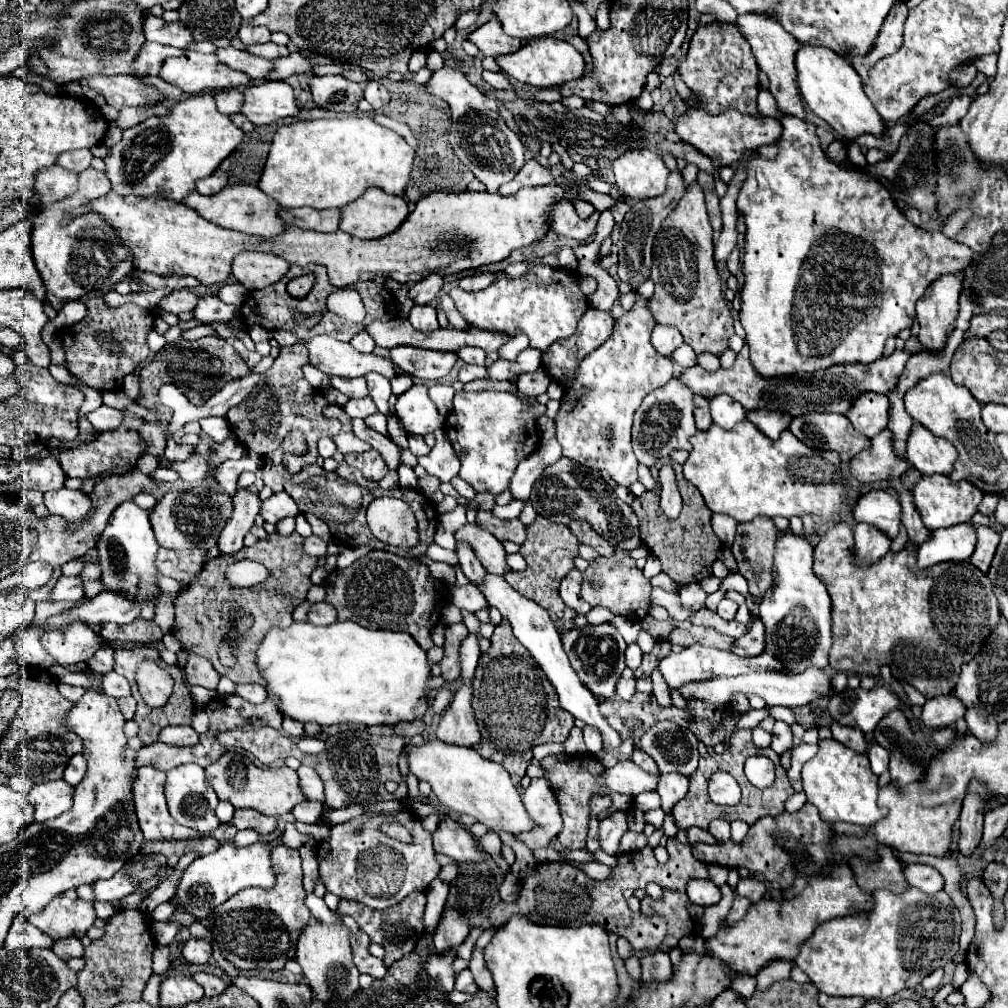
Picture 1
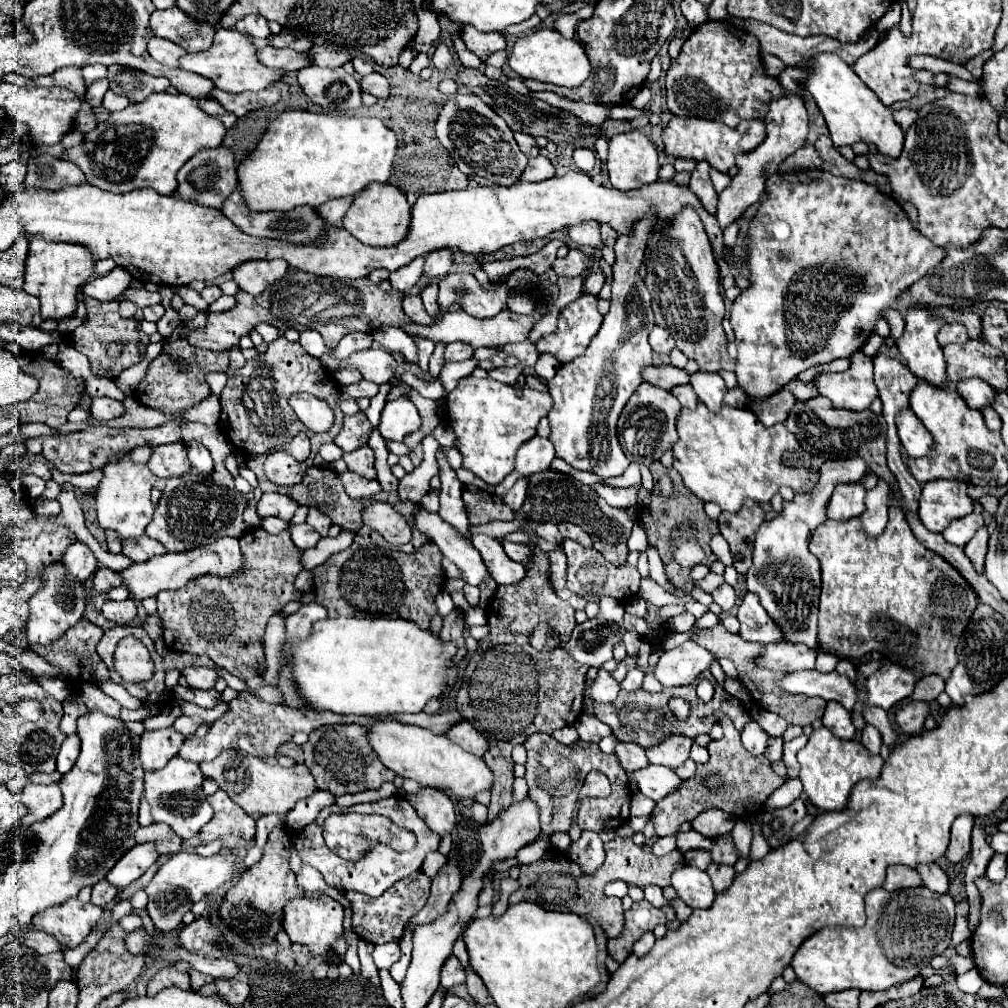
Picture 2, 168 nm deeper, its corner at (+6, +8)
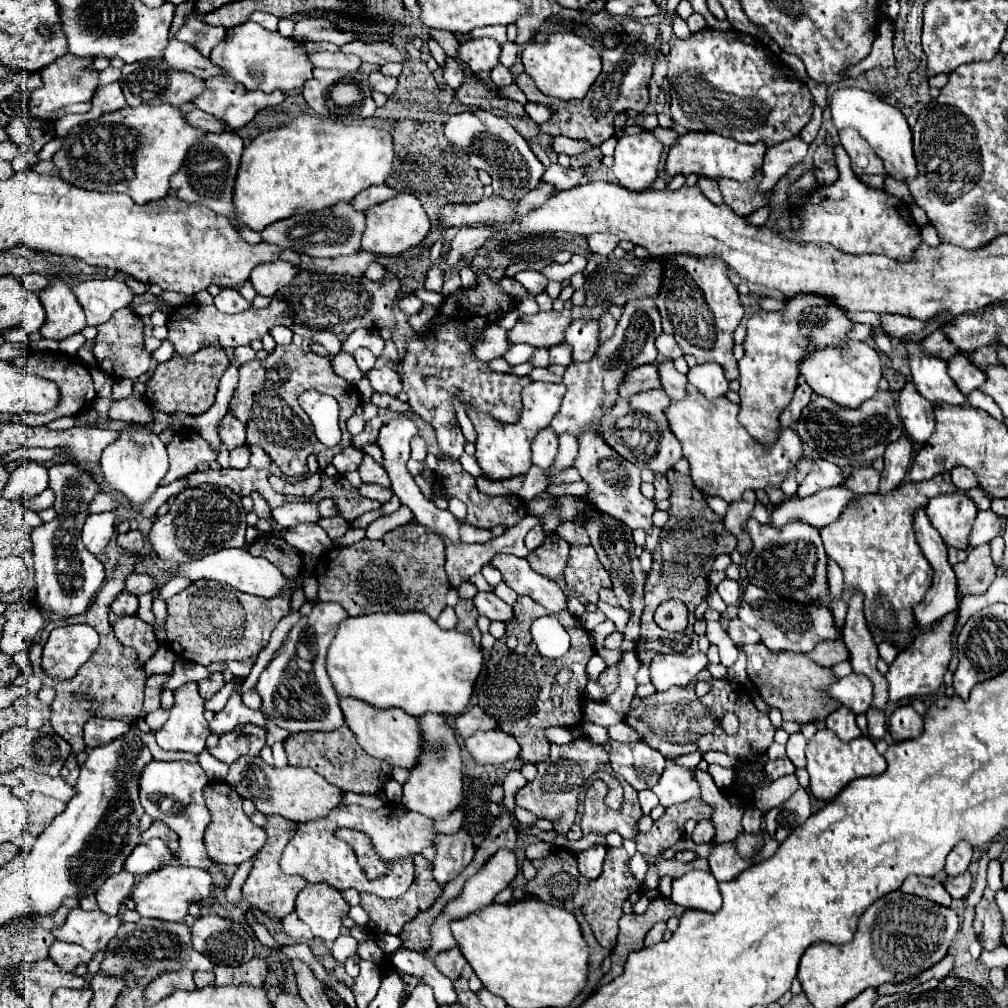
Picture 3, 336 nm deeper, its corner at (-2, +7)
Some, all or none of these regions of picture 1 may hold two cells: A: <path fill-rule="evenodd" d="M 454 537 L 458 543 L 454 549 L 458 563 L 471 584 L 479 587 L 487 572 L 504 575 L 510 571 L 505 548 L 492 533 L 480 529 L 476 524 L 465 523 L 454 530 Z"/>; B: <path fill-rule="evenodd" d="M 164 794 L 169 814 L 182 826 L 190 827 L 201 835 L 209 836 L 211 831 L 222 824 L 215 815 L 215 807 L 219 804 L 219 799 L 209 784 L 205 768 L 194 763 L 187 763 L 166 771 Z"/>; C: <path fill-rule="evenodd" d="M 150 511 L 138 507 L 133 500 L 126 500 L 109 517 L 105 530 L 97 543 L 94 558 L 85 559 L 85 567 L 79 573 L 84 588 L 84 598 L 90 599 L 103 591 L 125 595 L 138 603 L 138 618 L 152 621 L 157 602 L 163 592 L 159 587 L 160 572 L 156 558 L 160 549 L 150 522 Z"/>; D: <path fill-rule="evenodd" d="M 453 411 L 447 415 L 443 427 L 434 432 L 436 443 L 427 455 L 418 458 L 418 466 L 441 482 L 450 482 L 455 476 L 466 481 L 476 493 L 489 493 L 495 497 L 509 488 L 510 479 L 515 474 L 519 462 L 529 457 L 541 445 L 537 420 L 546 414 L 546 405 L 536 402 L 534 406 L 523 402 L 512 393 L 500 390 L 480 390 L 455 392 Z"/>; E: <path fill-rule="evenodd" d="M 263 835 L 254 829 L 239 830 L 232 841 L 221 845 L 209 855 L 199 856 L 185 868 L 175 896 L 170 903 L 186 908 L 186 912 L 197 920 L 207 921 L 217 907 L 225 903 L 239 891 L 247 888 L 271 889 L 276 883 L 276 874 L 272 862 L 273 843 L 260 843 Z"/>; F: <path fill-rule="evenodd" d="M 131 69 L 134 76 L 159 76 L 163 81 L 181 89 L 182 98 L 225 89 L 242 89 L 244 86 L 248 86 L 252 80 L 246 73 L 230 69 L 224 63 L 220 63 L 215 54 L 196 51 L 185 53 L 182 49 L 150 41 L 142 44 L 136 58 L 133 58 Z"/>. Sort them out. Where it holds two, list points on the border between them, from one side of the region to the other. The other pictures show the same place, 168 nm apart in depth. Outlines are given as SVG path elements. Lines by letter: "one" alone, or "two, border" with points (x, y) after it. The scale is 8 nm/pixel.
A: two, border (458, 544), (466, 544), (487, 571)
B: one
C: two, border (94, 557), (100, 569), (100, 582), (104, 590)
D: two, border (442, 428), (459, 461), (458, 475)
E: two, border (231, 841), (238, 842), (241, 845), (258, 842)
F: two, border (184, 53), (168, 57), (160, 65), (158, 75)

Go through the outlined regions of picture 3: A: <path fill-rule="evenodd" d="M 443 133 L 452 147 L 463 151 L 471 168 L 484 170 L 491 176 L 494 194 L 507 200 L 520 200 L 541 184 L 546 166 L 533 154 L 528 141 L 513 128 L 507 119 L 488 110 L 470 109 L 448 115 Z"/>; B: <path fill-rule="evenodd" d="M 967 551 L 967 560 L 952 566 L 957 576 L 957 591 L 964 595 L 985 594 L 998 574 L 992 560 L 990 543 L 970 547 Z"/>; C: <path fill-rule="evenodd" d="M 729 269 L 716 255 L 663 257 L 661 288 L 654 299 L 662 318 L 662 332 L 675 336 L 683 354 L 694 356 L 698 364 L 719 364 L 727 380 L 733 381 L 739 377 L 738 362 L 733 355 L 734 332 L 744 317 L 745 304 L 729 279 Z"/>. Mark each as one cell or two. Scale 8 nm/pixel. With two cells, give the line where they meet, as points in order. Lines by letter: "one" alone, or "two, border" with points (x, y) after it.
A: one
B: one
C: one

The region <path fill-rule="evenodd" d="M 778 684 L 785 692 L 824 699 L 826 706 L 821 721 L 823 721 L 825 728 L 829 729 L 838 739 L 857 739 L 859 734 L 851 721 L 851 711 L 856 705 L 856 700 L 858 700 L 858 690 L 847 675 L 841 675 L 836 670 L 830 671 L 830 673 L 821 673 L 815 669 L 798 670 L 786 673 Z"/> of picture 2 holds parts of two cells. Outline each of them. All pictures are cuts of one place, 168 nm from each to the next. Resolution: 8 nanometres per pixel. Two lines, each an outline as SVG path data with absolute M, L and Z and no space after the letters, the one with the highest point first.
M815 669L798 670L786 673L778 682L785 692L818 697L824 701L838 701L851 712L858 700L856 685L836 670L821 673Z
M829 701L826 702L821 721L838 739L857 739L859 734L851 721L851 715L838 701Z

